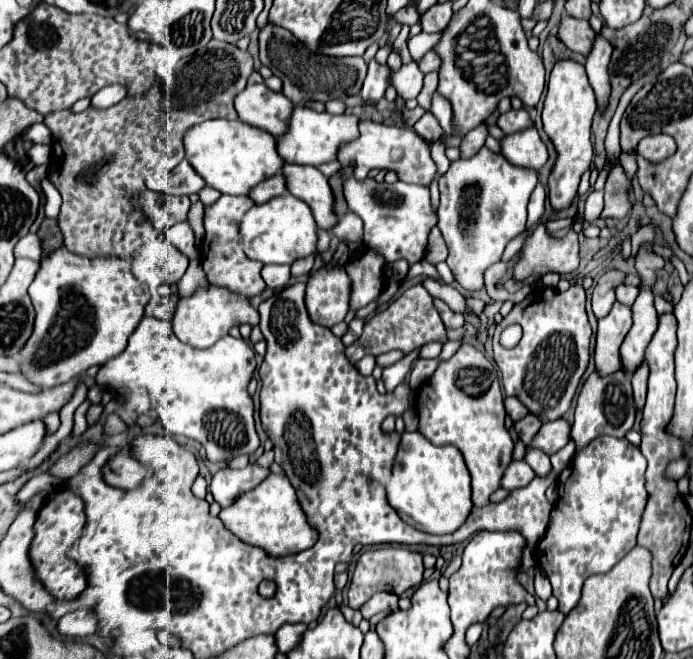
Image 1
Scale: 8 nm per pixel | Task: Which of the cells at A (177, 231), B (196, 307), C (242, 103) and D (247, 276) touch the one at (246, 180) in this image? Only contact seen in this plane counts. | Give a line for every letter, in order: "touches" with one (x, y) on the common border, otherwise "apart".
A: apart
B: apart
C: touches (257, 127)
D: touches (235, 195)

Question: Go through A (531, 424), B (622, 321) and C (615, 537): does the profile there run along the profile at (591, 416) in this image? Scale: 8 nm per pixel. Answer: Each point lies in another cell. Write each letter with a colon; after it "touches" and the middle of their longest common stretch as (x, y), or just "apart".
A: apart
B: touches (607, 373)
C: touches (598, 436)

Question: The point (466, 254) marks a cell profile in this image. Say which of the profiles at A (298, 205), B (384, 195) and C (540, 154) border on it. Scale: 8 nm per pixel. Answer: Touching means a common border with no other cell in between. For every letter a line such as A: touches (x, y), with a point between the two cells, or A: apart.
A: apart
B: touches (437, 217)
C: touches (516, 165)

